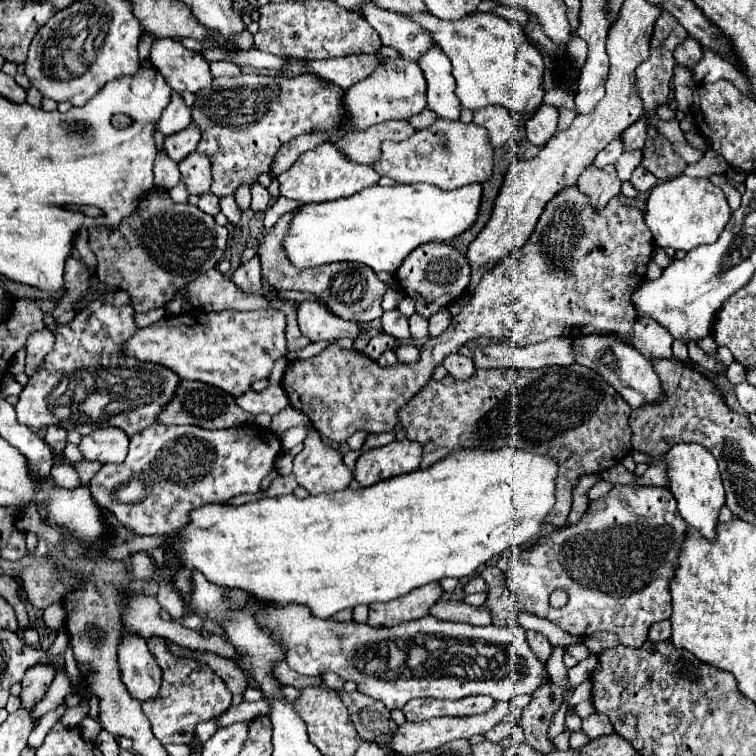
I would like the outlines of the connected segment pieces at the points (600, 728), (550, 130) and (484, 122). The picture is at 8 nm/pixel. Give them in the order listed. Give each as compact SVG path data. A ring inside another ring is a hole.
M590 714L588 718L584 718L584 720L582 720L582 730L584 730L590 738L598 738L598 736L604 736L604 734L614 734L612 724L610 724L608 718L602 716L602 714Z
M542 104L540 110L536 110L536 114L526 122L526 136L536 146L546 144L556 132L556 124L558 124L558 108Z
M486 106L484 110L474 112L474 122L488 130L490 144L494 148L510 140L512 132L516 130L518 118L518 114L508 114L508 110L504 110L502 106Z

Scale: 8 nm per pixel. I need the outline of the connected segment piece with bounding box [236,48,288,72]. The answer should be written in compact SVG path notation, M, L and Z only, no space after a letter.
M248 50L248 54L240 54L236 56L236 64L238 66L254 66L254 68L270 68L270 70L278 70L284 72L284 66L288 64L288 60L282 60L278 56L260 52L260 50Z

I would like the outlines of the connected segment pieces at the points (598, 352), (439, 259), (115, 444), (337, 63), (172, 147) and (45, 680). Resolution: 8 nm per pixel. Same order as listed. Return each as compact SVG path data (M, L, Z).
M586 336L576 338L576 362L598 372L608 384L616 388L616 392L632 406L640 408L648 402L656 402L662 396L660 380L650 364L648 358L644 358L638 350L632 350L626 342L620 342L614 336Z
M428 242L408 254L408 258L396 270L396 278L406 296L416 300L416 312L428 320L432 314L448 308L456 298L462 296L462 292L466 292L470 284L470 266L454 246L446 242Z
M100 428L88 436L82 436L80 452L86 460L106 462L124 462L128 454L128 436L116 428Z
M356 54L348 58L334 58L334 60L306 60L304 64L312 74L336 82L342 88L350 88L352 84L370 76L380 64L380 60L374 54Z
M192 122L184 130L164 138L166 152L174 162L180 162L184 156L194 152L198 142L200 142L200 126L192 126Z
M36 664L26 670L26 676L22 680L22 708L32 708L38 700L44 698L48 686L52 684L56 676L54 664Z

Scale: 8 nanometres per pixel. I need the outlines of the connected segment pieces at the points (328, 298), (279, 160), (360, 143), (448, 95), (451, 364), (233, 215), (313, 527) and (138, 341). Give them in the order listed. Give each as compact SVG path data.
M296 210L286 212L280 216L280 220L274 224L274 228L266 234L264 242L260 244L258 252L262 254L262 276L268 278L268 282L276 290L298 290L298 292L312 292L318 298L322 298L332 310L332 314L344 318L344 320L356 320L356 322L372 322L382 316L382 296L386 290L386 284L382 284L374 270L368 270L368 266L360 266L356 262L334 262L332 266L314 266L312 270L296 270L292 262L288 262L288 256L284 254L284 234L288 232L288 222L292 222L292 214Z
M306 134L306 136L294 138L292 142L286 142L286 144L280 148L280 152L276 154L274 168L270 170L270 174L274 172L274 176L278 176L280 172L288 170L288 168L296 162L296 158L298 158L302 152L312 150L312 148L316 148L316 146L322 144L322 142L328 142L330 138L332 138L330 134Z
M388 120L380 122L376 126L370 126L362 132L346 132L336 144L338 148L358 164L376 164L376 158L380 158L380 146L386 140L400 142L408 136L412 136L416 128L408 120Z
M434 44L418 58L418 66L424 70L428 82L428 106L438 114L438 118L458 120L462 106L454 94L456 80L452 78L452 62L444 58L444 52Z
M450 354L450 356L446 356L446 360L444 360L442 366L444 366L444 368L448 370L448 374L450 374L452 378L456 378L456 380L470 380L470 378L472 378L472 372L476 372L472 358L460 356L460 354Z
M230 194L228 198L222 198L220 200L220 208L222 208L222 214L230 220L230 222L240 222L240 216L242 216L242 210L238 208L234 196Z
M504 448L504 450L460 450L460 454L448 454L448 458L442 458L434 466L426 470L414 470L402 476L394 476L390 480L382 480L374 486L368 488L346 488L342 492L332 492L332 494L320 494L320 496L308 496L304 500L296 498L294 494L288 496L278 496L278 498L262 498L258 502L248 502L242 506L226 506L226 504L212 504L212 506L202 506L190 514L190 522L180 530L182 540L174 546L176 552L180 552L184 564L182 570L176 574L176 588L182 594L188 594L190 590L190 574L192 568L200 570L210 582L230 586L230 588L242 588L250 592L256 600L260 602L276 602L276 604L304 604L312 610L314 616L318 618L330 618L338 610L344 608L354 608L358 604L372 604L372 602L390 602L402 594L408 594L410 590L438 582L442 578L464 578L472 576L482 564L486 564L492 556L502 554L504 550L512 546L522 546L522 544L534 544L544 526L546 526L546 516L552 512L556 504L556 458L548 458L542 454L532 454L516 448Z
M276 308L254 310L254 312L204 312L204 310L188 310L178 316L164 316L162 320L140 328L124 346L126 356L134 356L138 360L150 360L174 370L182 380L198 380L204 384L212 384L216 388L226 390L232 396L246 394L256 380L268 378L272 374L272 366L278 358L286 356L286 318L284 312Z

